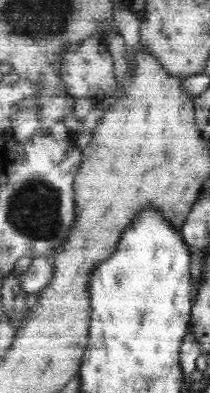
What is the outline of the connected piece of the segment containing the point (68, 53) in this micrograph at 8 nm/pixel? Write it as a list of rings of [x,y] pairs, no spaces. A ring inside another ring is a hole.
[[[91,37],[91,39],[85,39],[81,45],[69,45],[61,53],[60,76],[73,98],[89,97],[98,101],[112,95],[114,88],[117,87],[117,80],[113,74],[113,59],[105,44]]]

